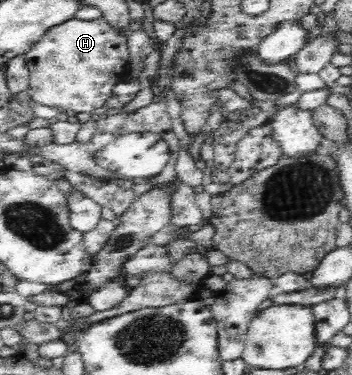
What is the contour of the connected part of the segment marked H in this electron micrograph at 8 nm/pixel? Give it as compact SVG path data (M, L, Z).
M73 18L63 24L49 29L32 47L23 54L30 68L30 82L27 90L35 102L54 106L61 112L88 112L99 108L112 95L112 88L118 82L125 80L125 69L128 62L129 49L127 35L121 34L109 27L103 18L93 21L83 21Z

